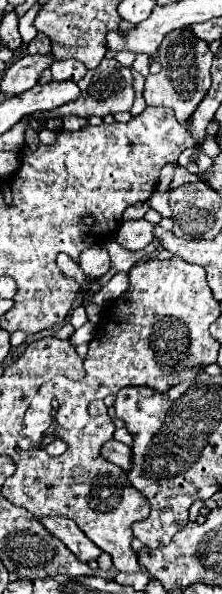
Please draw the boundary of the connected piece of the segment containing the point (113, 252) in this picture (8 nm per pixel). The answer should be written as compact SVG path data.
M109 240L109 242L105 244L105 248L107 248L109 256L111 256L111 270L115 270L115 272L129 272L129 268L131 268L135 262L151 256L151 254L153 254L155 250L159 250L161 246L159 246L157 242L153 242L153 244L149 244L147 248L143 248L141 252L129 252L129 250L121 248L115 240Z

